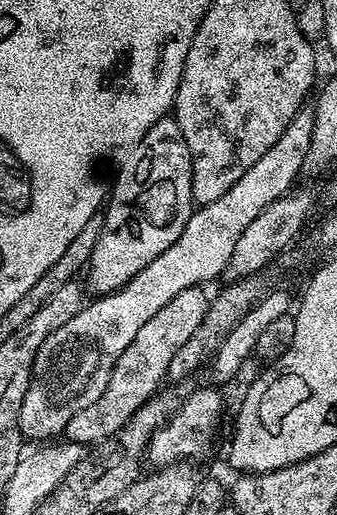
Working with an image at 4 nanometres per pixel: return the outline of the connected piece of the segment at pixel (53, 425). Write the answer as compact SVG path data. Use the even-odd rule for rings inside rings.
M303 108L295 116L295 120L291 120L291 124L287 124L283 136L279 136L279 140L275 140L275 144L271 144L271 148L267 148L267 152L263 152L263 156L259 156L259 160L255 160L255 164L251 164L251 168L247 168L247 172L243 172L243 176L239 180L235 180L235 184L231 184L231 188L227 188L227 192L223 192L223 196L219 196L219 200L206 206L197 206L194 209L179 240L175 240L175 244L171 244L171 248L167 248L167 252L155 256L155 260L151 260L151 264L147 264L147 268L143 268L131 281L120 286L118 290L111 294L94 297L81 309L79 316L71 316L71 320L67 320L67 324L63 324L63 328L51 332L51 336L47 336L47 340L43 340L43 348L39 348L39 352L35 356L32 386L23 400L19 412L21 433L26 439L53 440L64 435L67 420L71 420L71 416L75 416L75 412L83 412L83 408L91 408L91 404L95 404L99 400L99 396L103 396L119 356L123 356L123 352L127 350L127 344L131 344L131 340L135 340L139 328L143 328L143 324L147 324L147 320L151 320L151 316L155 316L155 312L159 312L159 308L163 308L163 304L175 300L175 296L179 296L179 292L192 286L204 287L205 282L211 281L212 278L220 279L224 275L227 260L231 260L231 252L235 252L235 244L239 240L239 236L243 236L247 224L251 224L251 220L255 220L255 216L259 216L259 212L266 210L272 202L284 198L294 189L293 181L303 174L307 148L311 148L312 131L313 110Z

